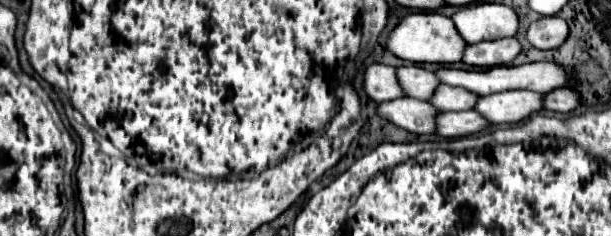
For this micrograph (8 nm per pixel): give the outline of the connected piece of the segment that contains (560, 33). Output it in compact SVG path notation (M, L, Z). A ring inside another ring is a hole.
M549 16L533 22L527 28L525 38L539 50L551 50L561 46L567 34L569 34L569 28L565 28L565 22L557 16Z

